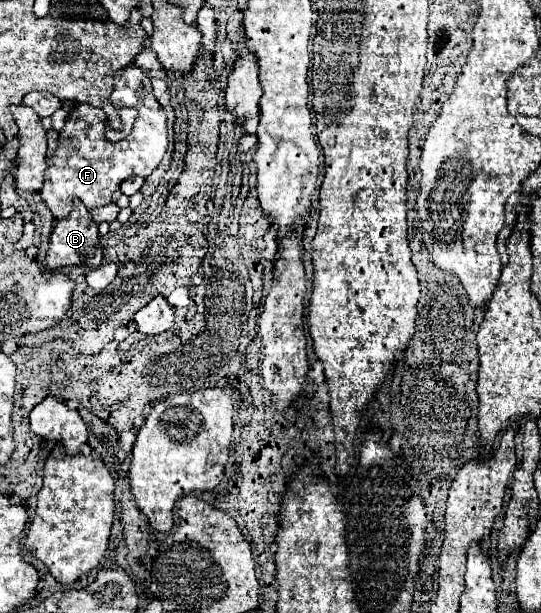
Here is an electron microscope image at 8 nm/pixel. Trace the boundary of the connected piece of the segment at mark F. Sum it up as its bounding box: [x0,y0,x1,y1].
[39,64,167,218]

